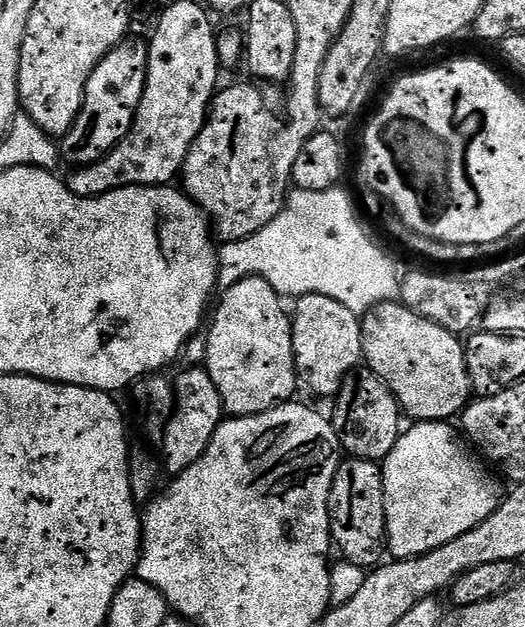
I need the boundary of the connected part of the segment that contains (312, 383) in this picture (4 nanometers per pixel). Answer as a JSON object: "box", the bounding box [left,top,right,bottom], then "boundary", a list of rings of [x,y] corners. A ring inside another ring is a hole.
{"box":[292,294,362,399],"boundary":[[[302,294],[296,299],[297,307],[292,307],[293,323],[293,359],[297,365],[297,377],[300,385],[305,386],[313,394],[321,398],[336,399],[341,391],[343,380],[352,371],[362,365],[361,352],[361,318],[347,304],[339,304],[339,300],[331,300],[331,296],[318,294]]]}

